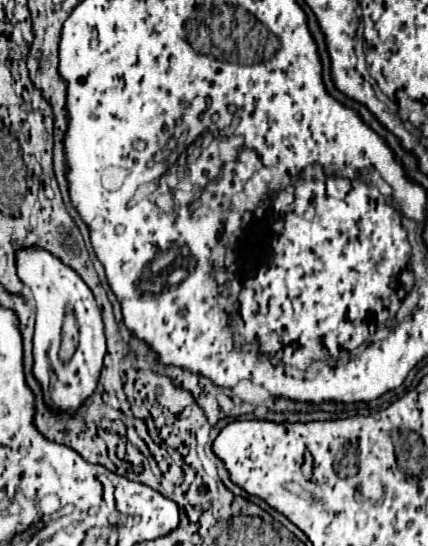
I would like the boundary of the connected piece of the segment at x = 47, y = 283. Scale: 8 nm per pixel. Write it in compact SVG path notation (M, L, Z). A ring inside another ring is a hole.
M23 248L17 252L17 274L21 282L31 290L37 302L37 320L35 320L35 338L33 338L33 374L41 384L43 392L49 390L53 394L53 406L57 412L65 412L73 416L85 400L95 392L97 380L103 368L105 356L105 334L103 334L103 318L95 304L95 298L87 284L71 270L63 266L59 258L47 254L45 250ZM73 310L79 326L79 348L69 362L61 362L57 358L57 350L61 344L61 326L65 314Z

